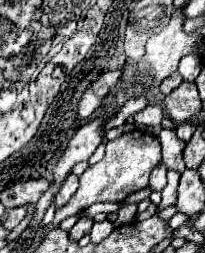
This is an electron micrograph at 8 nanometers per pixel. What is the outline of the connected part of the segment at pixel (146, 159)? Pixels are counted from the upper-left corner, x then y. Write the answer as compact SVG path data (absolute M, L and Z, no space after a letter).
M134 129L134 131L128 131L128 133L120 135L114 141L108 141L106 143L106 155L104 155L104 159L84 171L84 175L80 177L78 191L72 195L72 199L64 207L56 209L54 223L48 225L48 227L44 227L44 235L50 229L56 229L62 219L72 217L72 215L88 209L90 205L94 205L98 201L118 201L118 203L122 203L130 193L146 189L148 187L150 171L158 163L160 163L160 141L158 141L156 135L150 135L150 133L140 131L140 129Z

